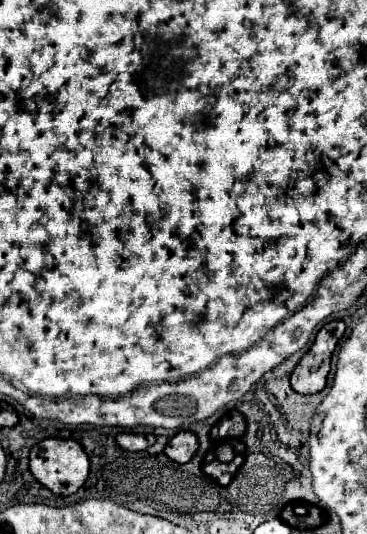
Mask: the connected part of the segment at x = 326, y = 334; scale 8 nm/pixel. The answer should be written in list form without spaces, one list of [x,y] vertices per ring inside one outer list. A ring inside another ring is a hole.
[[[334,320],[334,322],[328,322],[326,326],[322,326],[314,344],[302,356],[302,360],[298,362],[298,366],[294,368],[294,372],[290,376],[292,388],[296,392],[316,394],[316,392],[324,390],[326,378],[330,372],[332,352],[336,348],[338,340],[344,336],[344,330],[346,330],[346,324],[342,320]]]

